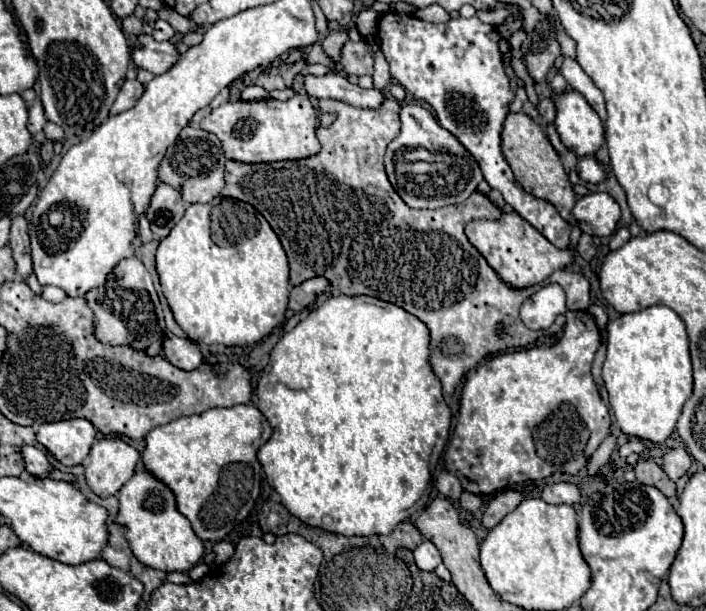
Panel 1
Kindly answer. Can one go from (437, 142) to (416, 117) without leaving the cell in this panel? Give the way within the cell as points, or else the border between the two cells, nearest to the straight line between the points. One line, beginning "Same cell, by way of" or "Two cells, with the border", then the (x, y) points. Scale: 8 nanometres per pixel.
Same cell, by way of (430, 125)

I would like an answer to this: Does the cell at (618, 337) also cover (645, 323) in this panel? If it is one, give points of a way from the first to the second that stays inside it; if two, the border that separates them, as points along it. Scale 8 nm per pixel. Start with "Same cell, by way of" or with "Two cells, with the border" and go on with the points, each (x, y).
Same cell, by way of (631, 327)

